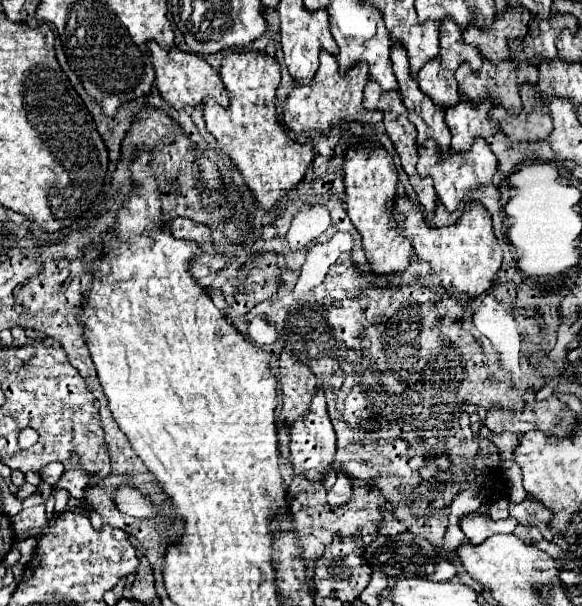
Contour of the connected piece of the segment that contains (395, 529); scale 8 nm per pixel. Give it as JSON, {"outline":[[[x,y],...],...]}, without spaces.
{"outline":[[[387,518],[387,522],[383,524],[383,530],[379,530],[379,534],[385,536],[395,536],[407,531],[407,528],[401,522],[397,522],[397,518]]]}

